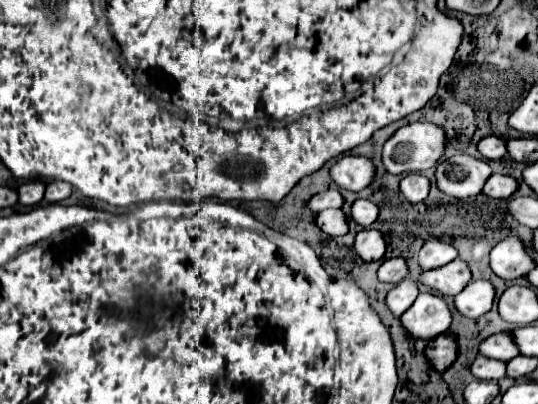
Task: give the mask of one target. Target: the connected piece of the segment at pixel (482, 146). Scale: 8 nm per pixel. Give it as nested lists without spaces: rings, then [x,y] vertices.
[[[484,137],[478,141],[478,153],[486,159],[502,159],[506,155],[506,141],[500,137]]]

